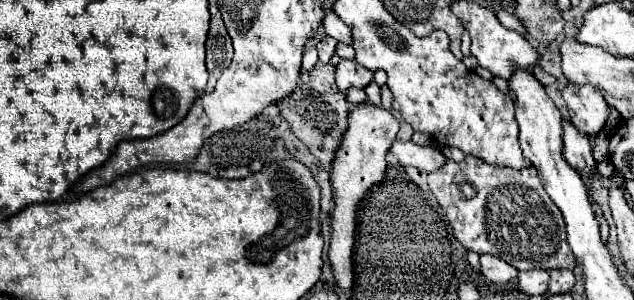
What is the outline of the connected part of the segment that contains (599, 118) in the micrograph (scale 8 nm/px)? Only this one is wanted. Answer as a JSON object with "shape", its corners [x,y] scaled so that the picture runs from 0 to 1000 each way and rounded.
{"shape":[[[896,280],[886,327],[899,367],[899,407],[921,447],[940,453],[959,393],[959,347],[937,287]]]}

